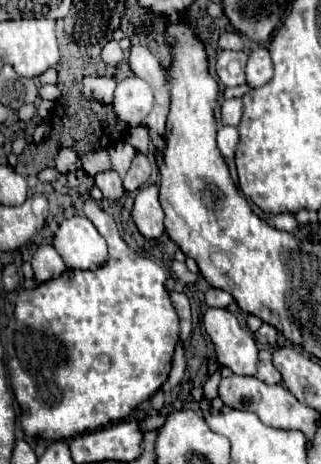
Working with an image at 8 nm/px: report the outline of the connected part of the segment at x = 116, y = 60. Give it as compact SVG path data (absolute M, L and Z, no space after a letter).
M108 41L108 43L104 45L104 49L102 49L102 61L108 63L108 65L112 65L112 67L118 67L122 59L124 59L124 57L122 57L120 45L118 45L116 41Z

